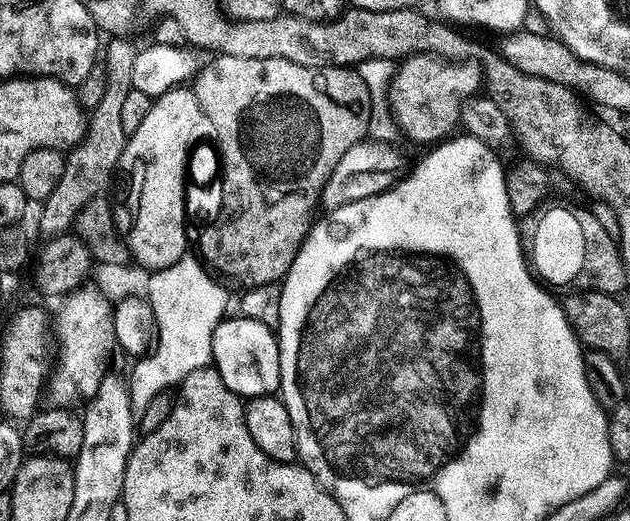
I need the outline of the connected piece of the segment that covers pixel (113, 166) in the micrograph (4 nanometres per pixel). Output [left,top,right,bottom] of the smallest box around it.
[39,36,138,236]

